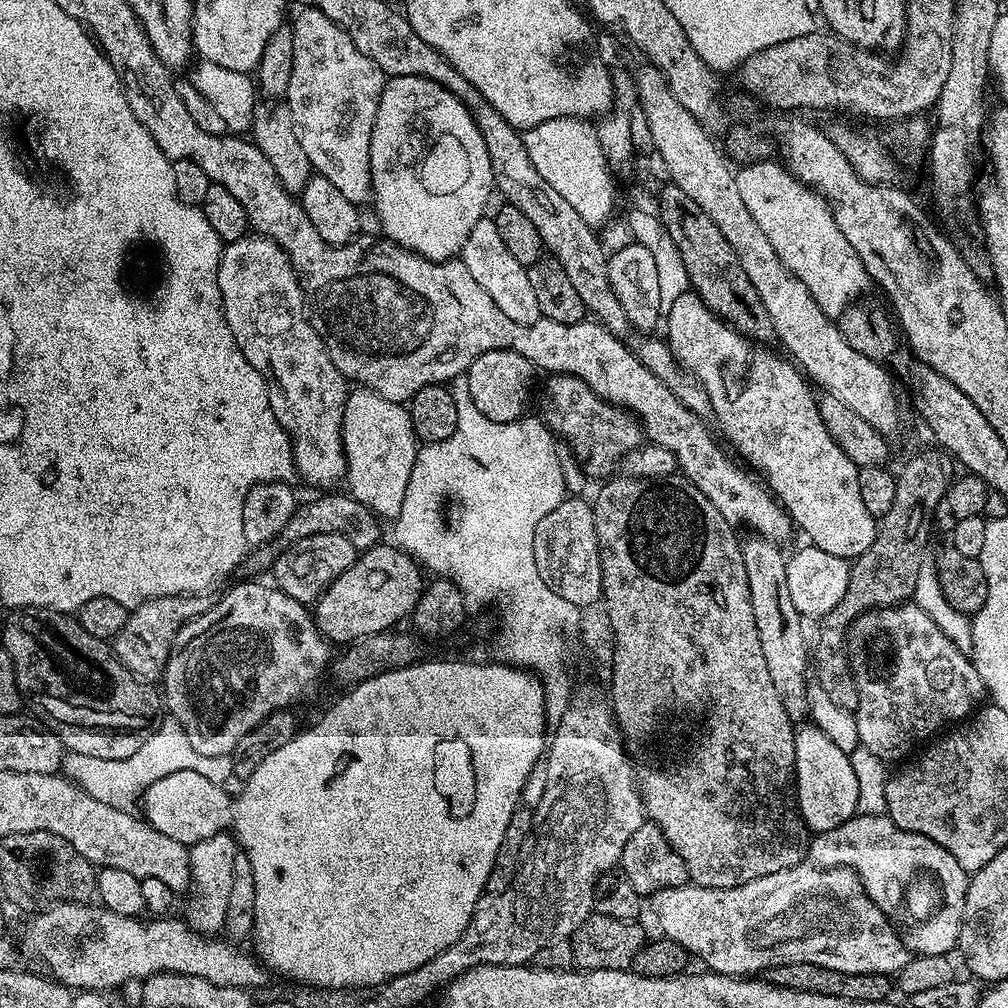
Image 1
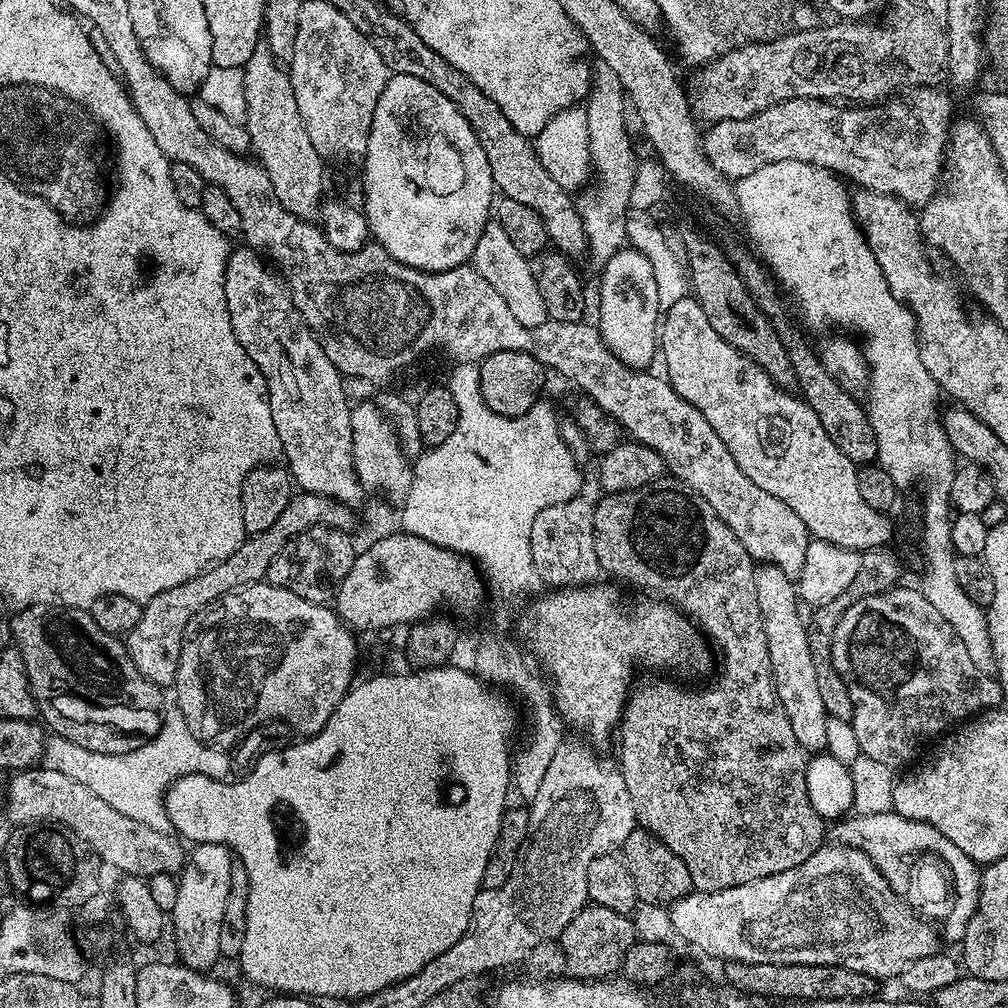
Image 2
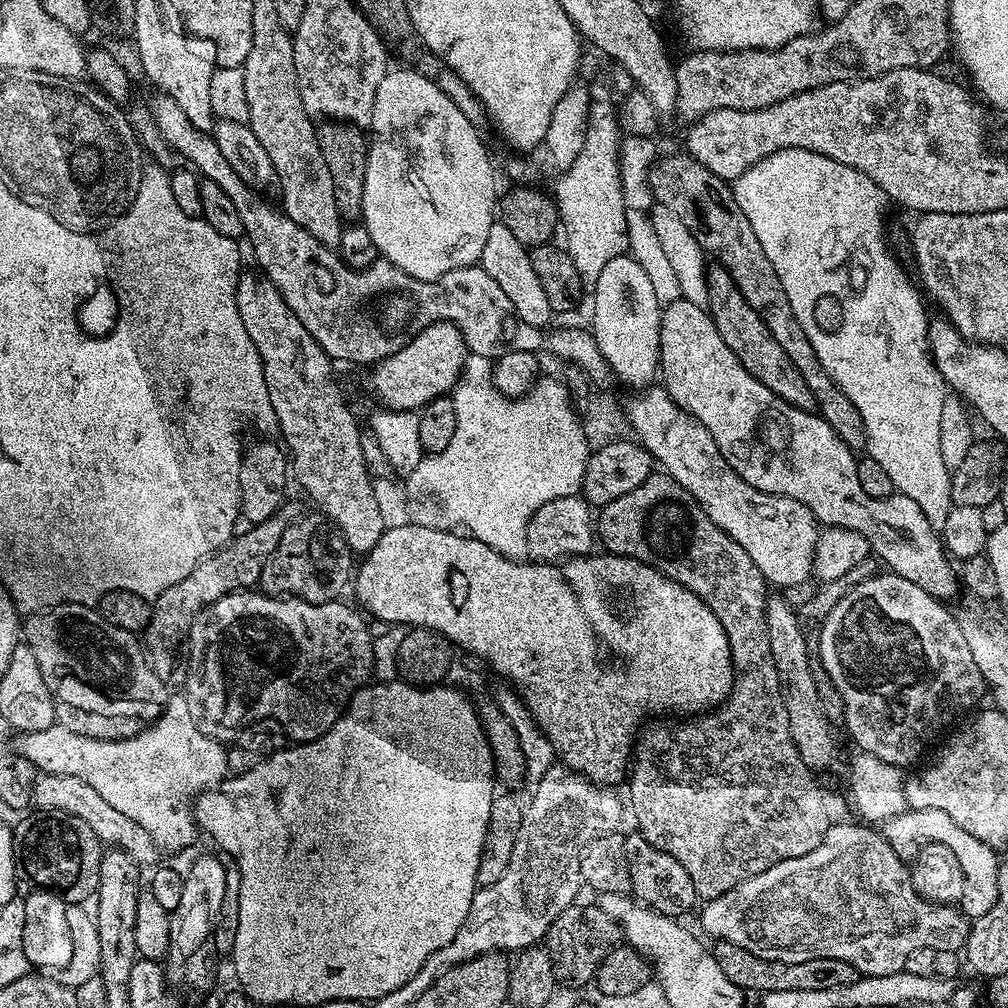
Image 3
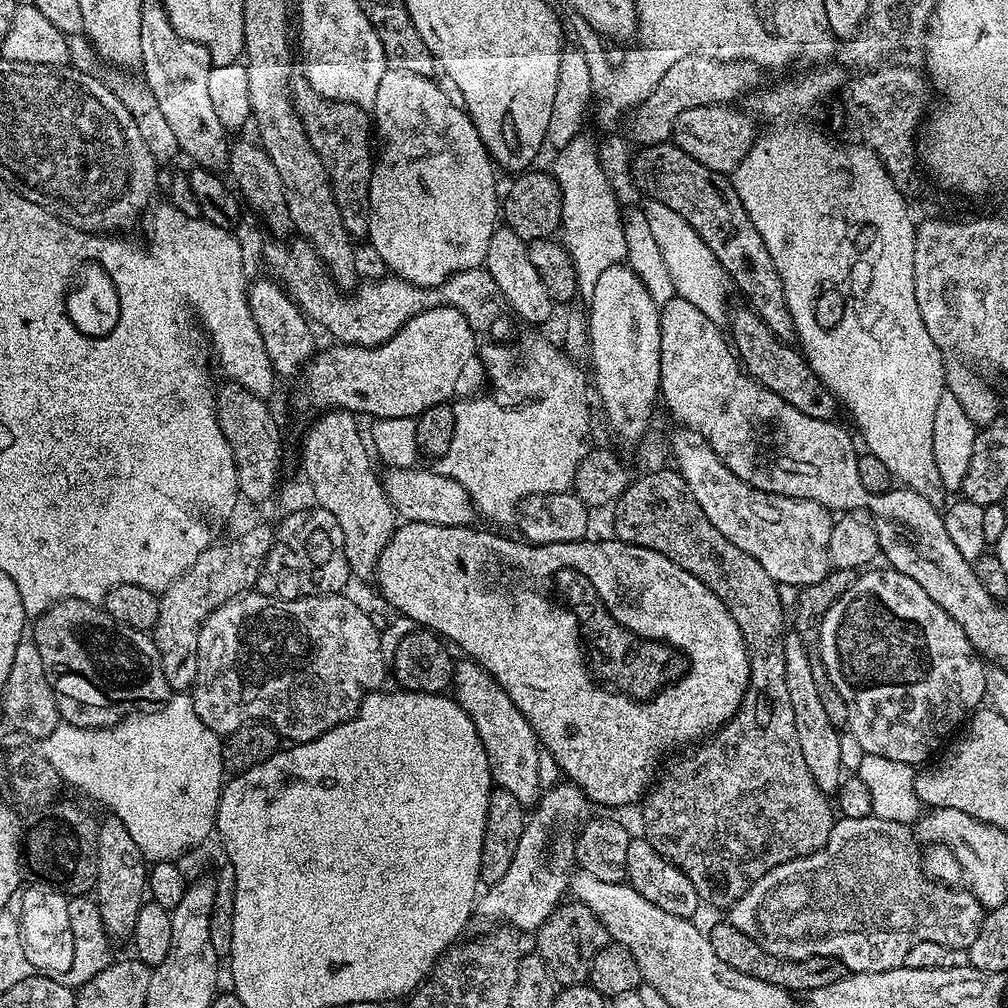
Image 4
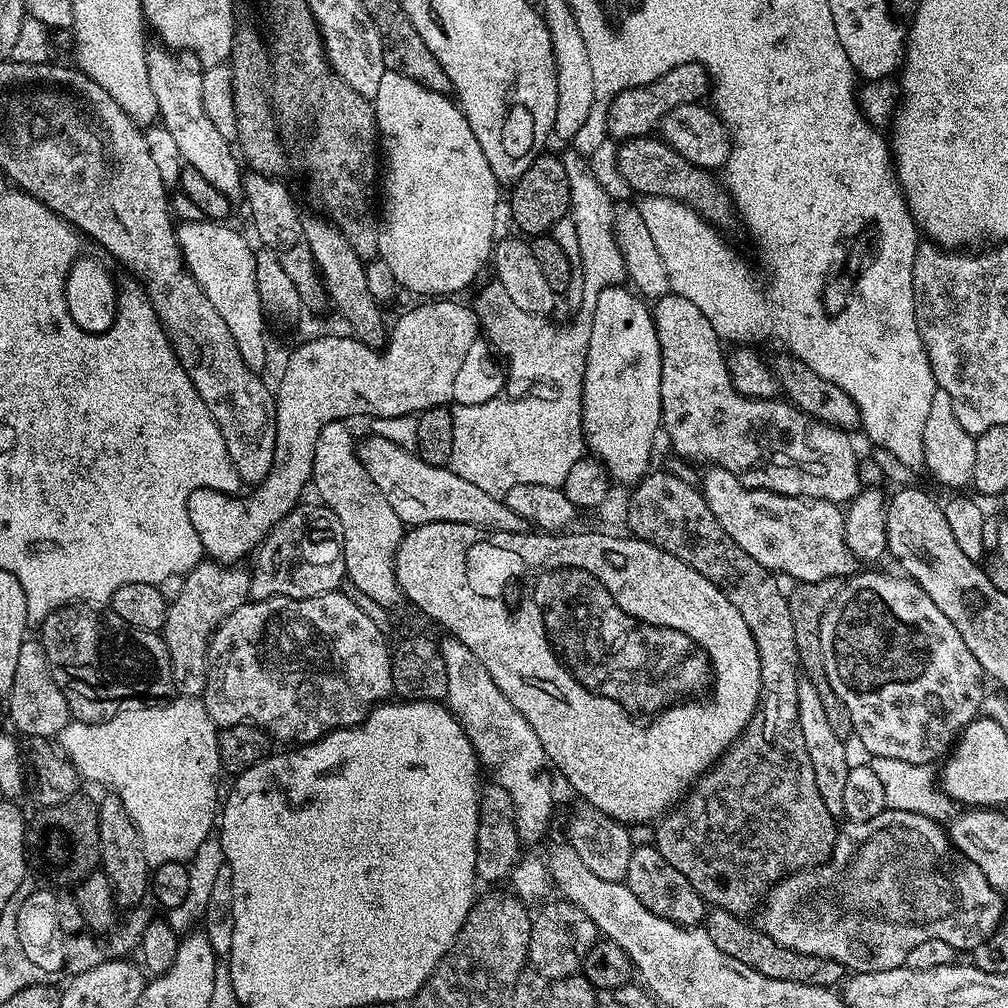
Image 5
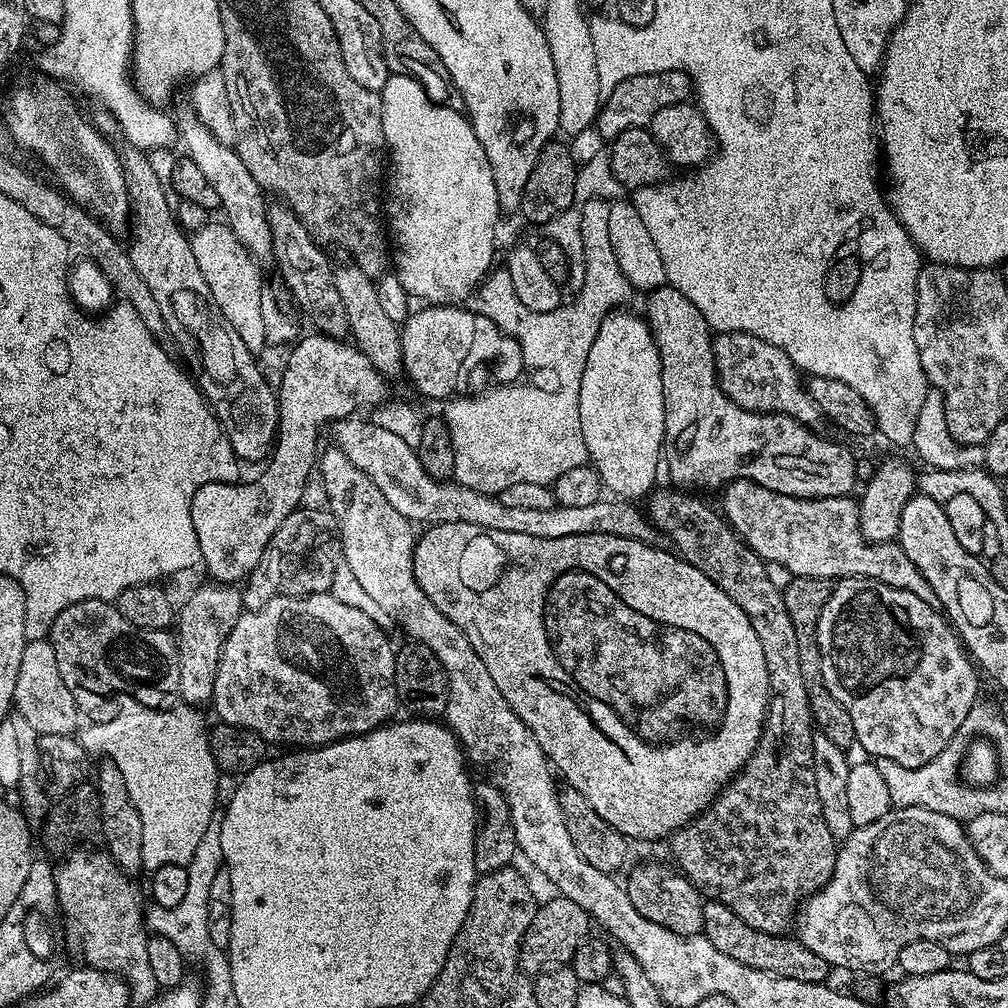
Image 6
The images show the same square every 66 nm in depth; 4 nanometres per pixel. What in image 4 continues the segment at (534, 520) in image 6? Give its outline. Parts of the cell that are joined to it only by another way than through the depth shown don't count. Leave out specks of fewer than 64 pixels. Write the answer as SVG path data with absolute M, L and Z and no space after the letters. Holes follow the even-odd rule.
M413 466L411 468L389 467L383 473L382 483L388 501L392 503L397 517L405 521L426 522L438 526L472 526L477 523L478 513L470 494L461 484L454 482L450 477L443 476L438 470L426 472L424 469Z

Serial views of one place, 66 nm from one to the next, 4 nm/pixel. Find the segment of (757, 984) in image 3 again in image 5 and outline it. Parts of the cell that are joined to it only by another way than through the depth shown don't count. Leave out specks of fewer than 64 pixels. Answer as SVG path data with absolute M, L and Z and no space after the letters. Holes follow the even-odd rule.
M712 910L706 916L706 930L710 934L710 942L722 950L730 958L742 962L742 966L750 966L750 970L758 970L758 974L766 974L766 978L778 978L782 982L802 982L806 986L835 989L845 979L846 969L834 962L834 958L811 956L801 952L791 952L789 948L780 948L775 942L761 932L759 927L747 924L747 919L734 912Z

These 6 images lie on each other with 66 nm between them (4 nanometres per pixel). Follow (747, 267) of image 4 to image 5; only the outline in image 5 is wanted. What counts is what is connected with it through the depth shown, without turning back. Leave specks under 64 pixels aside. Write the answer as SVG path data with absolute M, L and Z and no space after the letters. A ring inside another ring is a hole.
M655 135L623 141L617 150L617 164L622 178L629 183L633 193L641 192L645 198L668 196L682 202L686 207L693 208L717 230L725 230L724 228L732 228L738 224L736 205L733 204L727 187L717 177L716 181L709 169L694 166L694 162L682 158L682 154L678 154Z

